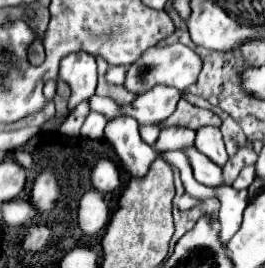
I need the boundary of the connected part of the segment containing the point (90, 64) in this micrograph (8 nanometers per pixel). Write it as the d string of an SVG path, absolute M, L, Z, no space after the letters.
M73 52L61 60L59 76L71 86L71 98L68 110L73 110L81 100L93 96L97 86L97 64L95 58L87 52Z

